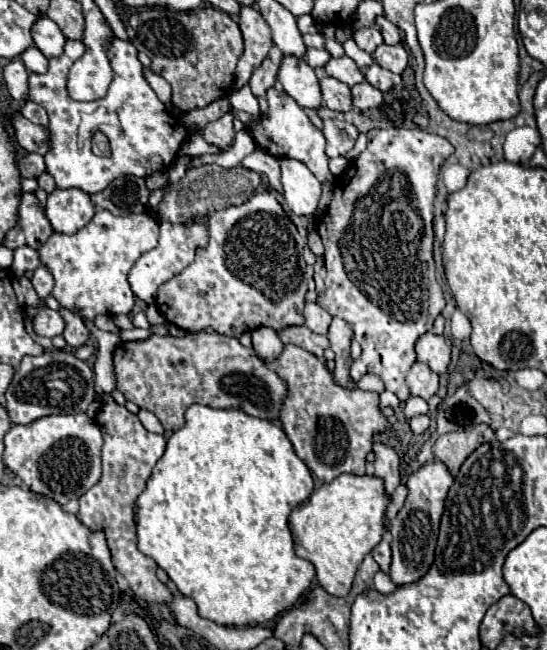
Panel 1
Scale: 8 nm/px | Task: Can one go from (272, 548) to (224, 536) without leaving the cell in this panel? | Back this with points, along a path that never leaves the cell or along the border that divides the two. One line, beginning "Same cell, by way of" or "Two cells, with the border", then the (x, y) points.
Same cell, by way of (249, 545)

